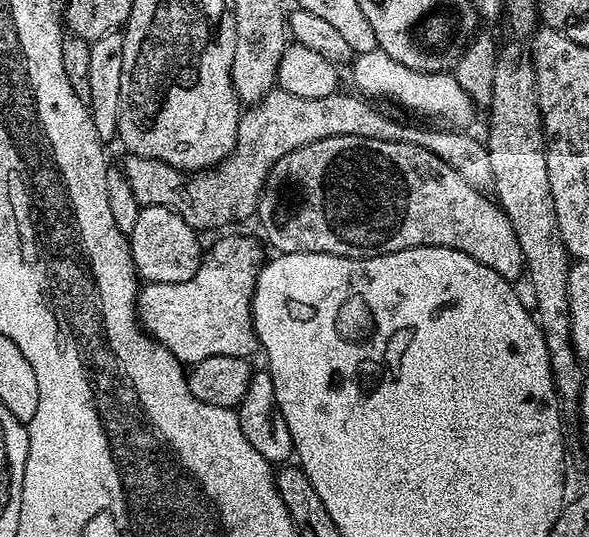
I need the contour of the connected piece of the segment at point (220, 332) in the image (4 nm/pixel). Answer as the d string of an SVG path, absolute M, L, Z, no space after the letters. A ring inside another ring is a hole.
M228 235L212 248L203 252L200 268L190 281L177 283L144 283L136 296L138 322L157 343L161 343L174 357L185 365L201 363L206 357L226 355L252 357L258 351L256 330L252 324L252 298L256 278L265 262L266 255L260 252L260 243L248 235Z

